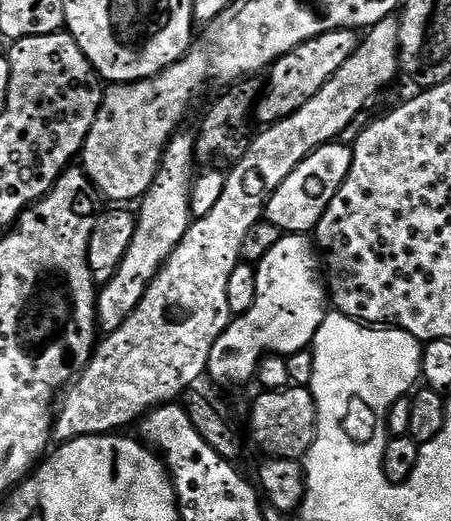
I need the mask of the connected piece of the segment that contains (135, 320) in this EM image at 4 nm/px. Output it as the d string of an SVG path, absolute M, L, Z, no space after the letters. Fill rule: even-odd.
M391 16L382 22L377 22L375 26L369 27L365 31L364 37L359 41L356 52L352 52L352 56L348 56L348 60L344 60L344 64L340 64L340 72L336 72L336 76L332 80L328 80L328 84L324 84L324 88L320 88L320 92L316 92L316 96L312 96L312 100L308 100L308 104L304 104L304 108L300 108L296 112L292 112L292 116L288 116L279 122L271 122L265 127L263 134L255 133L253 135L248 152L244 152L244 156L240 161L233 163L229 167L226 174L226 183L224 184L224 192L220 192L220 200L216 200L216 205L212 208L212 212L208 212L208 216L203 218L194 218L191 221L188 232L184 236L184 240L180 240L180 244L170 253L170 258L166 261L165 266L158 271L158 275L150 282L150 287L146 290L146 295L140 300L140 304L132 312L132 316L128 316L128 320L124 320L124 324L118 330L109 331L99 341L93 357L90 362L82 369L76 381L61 395L60 405L56 410L56 417L52 427L52 434L59 443L70 442L74 438L83 438L84 436L92 436L93 434L113 434L121 431L121 426L126 426L137 423L147 412L154 409L156 406L165 406L173 403L175 400L181 399L186 391L195 385L194 382L198 377L203 377L206 374L206 365L212 356L212 344L216 344L216 340L220 340L220 336L226 331L227 326L232 321L232 315L228 308L228 276L232 276L232 272L240 264L242 256L242 245L244 244L244 236L248 236L248 231L252 229L256 223L263 221L266 205L272 196L272 192L276 192L276 188L280 188L280 184L284 184L284 180L288 180L288 176L292 176L292 172L297 166L305 160L305 158L316 148L326 146L328 143L341 139L344 128L348 128L348 124L352 124L363 113L362 109L393 80L394 77L399 77L400 67L398 64L398 45L400 44L400 28L398 27L398 18Z

